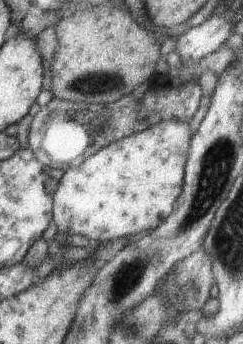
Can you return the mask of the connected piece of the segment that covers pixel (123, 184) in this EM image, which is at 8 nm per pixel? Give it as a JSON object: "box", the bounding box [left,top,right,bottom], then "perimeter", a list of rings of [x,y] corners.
{"box":[52,120,189,244],"perimeter":[[[163,120],[149,128],[115,140],[88,156],[79,166],[64,170],[52,194],[52,221],[58,232],[81,234],[92,244],[105,244],[115,238],[127,238],[145,230],[153,230],[171,214],[183,186],[184,166],[189,152],[188,122]]]}

